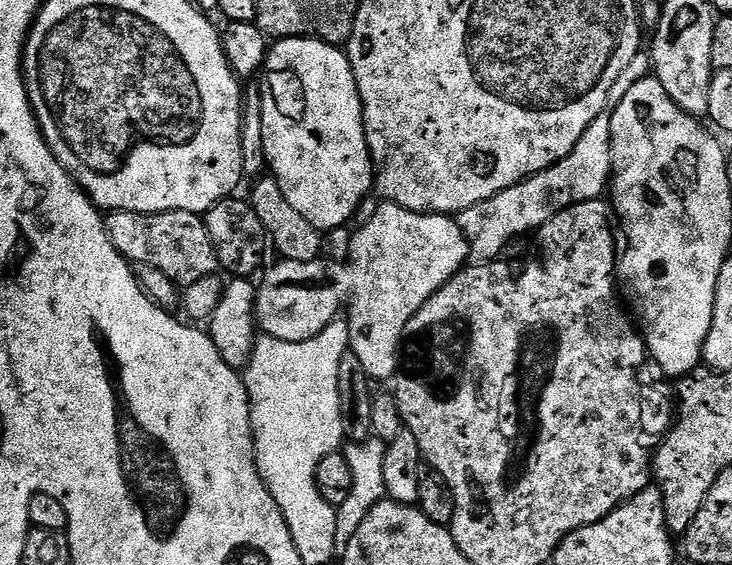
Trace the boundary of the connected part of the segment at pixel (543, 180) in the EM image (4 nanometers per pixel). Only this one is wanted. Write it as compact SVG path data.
M604 113L591 123L585 134L574 146L566 158L562 158L545 172L529 176L521 184L515 184L510 190L502 190L487 203L492 208L492 252L500 256L504 247L515 236L535 233L554 213L573 203L584 200L598 200L605 195L612 179L612 135L610 135L611 115Z

